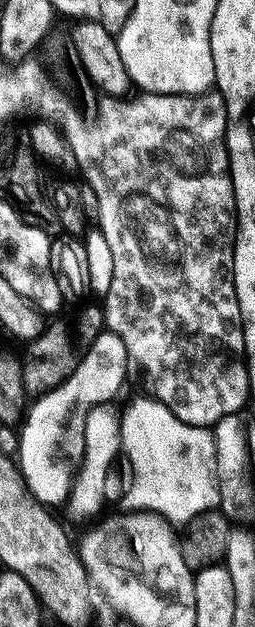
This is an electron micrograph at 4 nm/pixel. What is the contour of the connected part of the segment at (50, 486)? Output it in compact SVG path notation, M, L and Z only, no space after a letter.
M100 330L98 337L82 352L74 373L56 390L38 396L28 408L20 426L17 465L27 490L47 507L65 503L84 455L85 417L97 406L104 406L127 381L128 354L121 337Z

